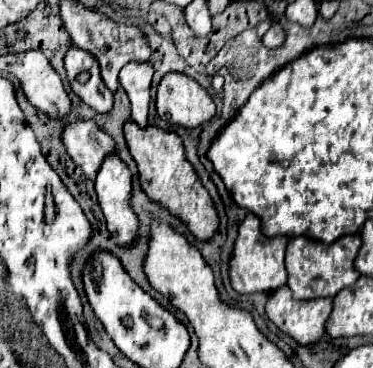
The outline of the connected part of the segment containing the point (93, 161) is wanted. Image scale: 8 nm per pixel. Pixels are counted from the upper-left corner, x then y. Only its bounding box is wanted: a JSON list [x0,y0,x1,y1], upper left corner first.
[63,121,115,179]

